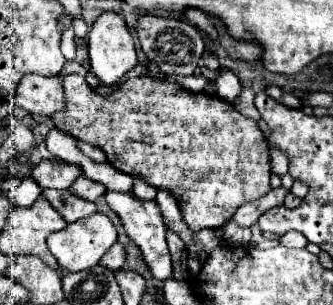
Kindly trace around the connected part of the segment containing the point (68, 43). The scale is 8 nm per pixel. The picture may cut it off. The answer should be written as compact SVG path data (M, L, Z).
M68 28L62 34L62 54L66 60L74 60L76 58L76 44L74 44L74 30Z

